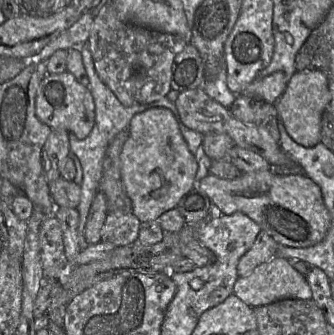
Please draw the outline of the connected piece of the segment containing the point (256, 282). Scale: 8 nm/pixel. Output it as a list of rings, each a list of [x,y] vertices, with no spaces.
[[[276,256],[247,276],[239,277],[233,294],[252,308],[283,299],[312,299],[312,290],[305,276],[288,259]]]

